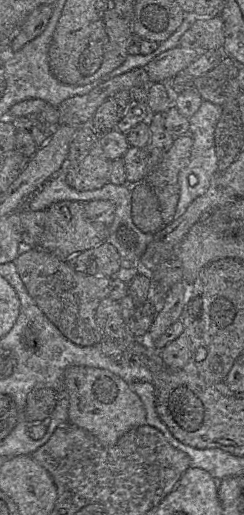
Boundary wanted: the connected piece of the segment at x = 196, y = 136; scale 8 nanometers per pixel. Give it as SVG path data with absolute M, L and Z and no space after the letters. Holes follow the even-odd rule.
M202 100L199 109L189 117L188 133L193 139L192 152L188 164L178 174L179 200L176 206L175 218L184 214L188 206L199 196L203 195L211 185L219 172L215 150L214 133L216 124L222 114L222 107L212 102ZM194 174L198 177L198 183L190 186L188 177Z

